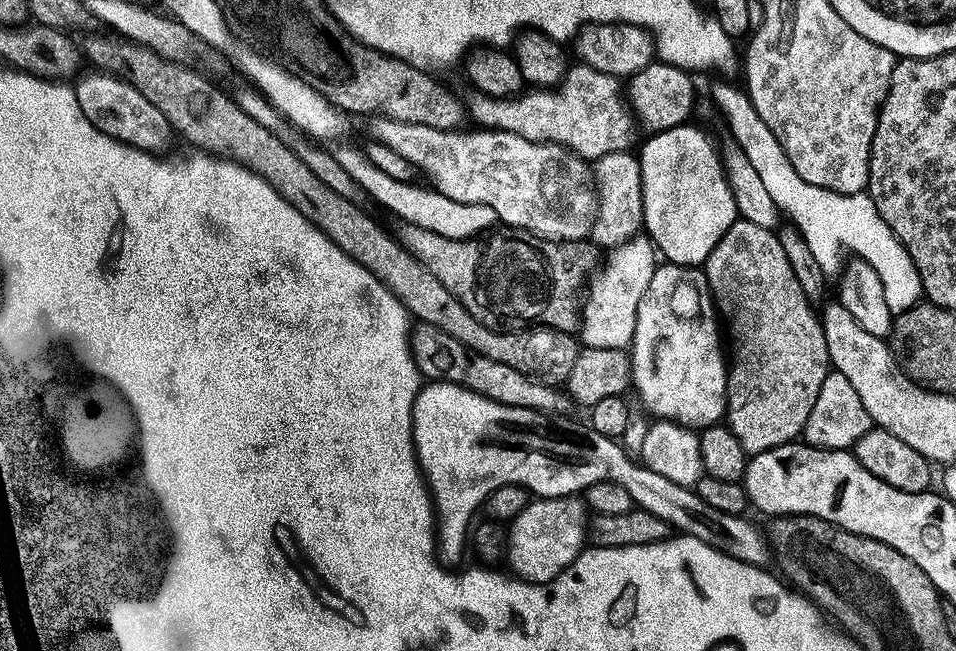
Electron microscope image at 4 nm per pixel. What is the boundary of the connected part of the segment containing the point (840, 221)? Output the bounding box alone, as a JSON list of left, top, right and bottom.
[712,84,922,314]

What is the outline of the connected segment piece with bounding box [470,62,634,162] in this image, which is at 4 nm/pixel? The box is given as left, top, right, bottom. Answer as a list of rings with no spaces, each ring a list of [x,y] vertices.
[[[583,62],[577,63],[577,68],[569,67],[567,71],[563,73],[562,85],[564,84],[564,89],[561,92],[548,92],[552,90],[528,90],[532,92],[525,91],[523,94],[517,94],[511,98],[497,98],[495,96],[485,96],[483,94],[473,95],[472,108],[470,104],[470,116],[477,120],[477,125],[483,126],[488,130],[495,130],[497,132],[509,132],[510,134],[518,134],[522,138],[527,140],[534,140],[538,144],[562,144],[569,152],[576,153],[577,156],[583,158],[588,162],[595,162],[600,159],[601,156],[607,154],[607,152],[623,152],[629,147],[628,145],[628,131],[631,130],[632,124],[634,128],[634,120],[630,115],[629,109],[625,107],[622,103],[622,84],[619,79],[615,76],[610,76],[606,72],[600,72],[597,68],[591,68],[589,64]]]

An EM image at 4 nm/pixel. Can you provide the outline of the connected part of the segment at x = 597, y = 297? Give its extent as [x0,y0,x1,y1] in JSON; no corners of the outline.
[578,234,658,349]

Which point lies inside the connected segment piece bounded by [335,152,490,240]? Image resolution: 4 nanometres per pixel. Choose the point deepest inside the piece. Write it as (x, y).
(426, 207)

